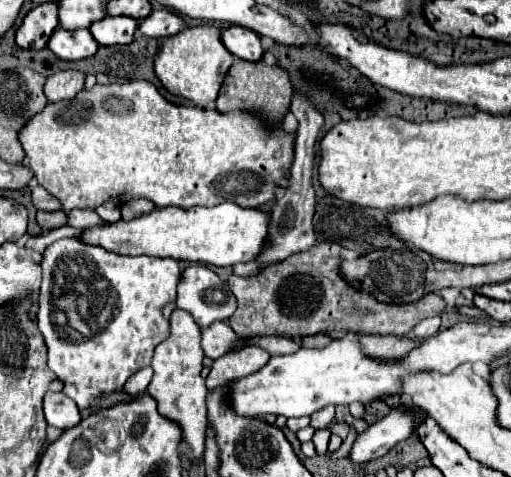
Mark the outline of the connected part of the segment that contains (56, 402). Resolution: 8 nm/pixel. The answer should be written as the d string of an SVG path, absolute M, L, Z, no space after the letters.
M48 392L44 396L44 414L46 422L60 430L70 430L78 426L82 420L76 402L68 398L64 392Z

